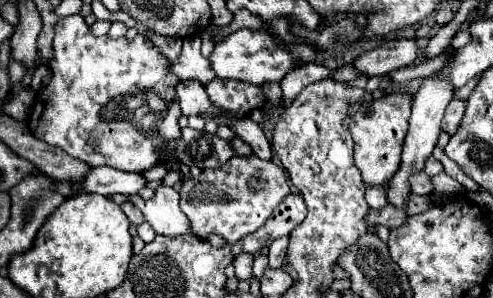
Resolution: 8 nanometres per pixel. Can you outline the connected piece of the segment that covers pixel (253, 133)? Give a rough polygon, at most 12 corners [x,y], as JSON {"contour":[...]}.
{"contour":[[250,117],[226,123],[260,159],[272,159],[270,141]]}

